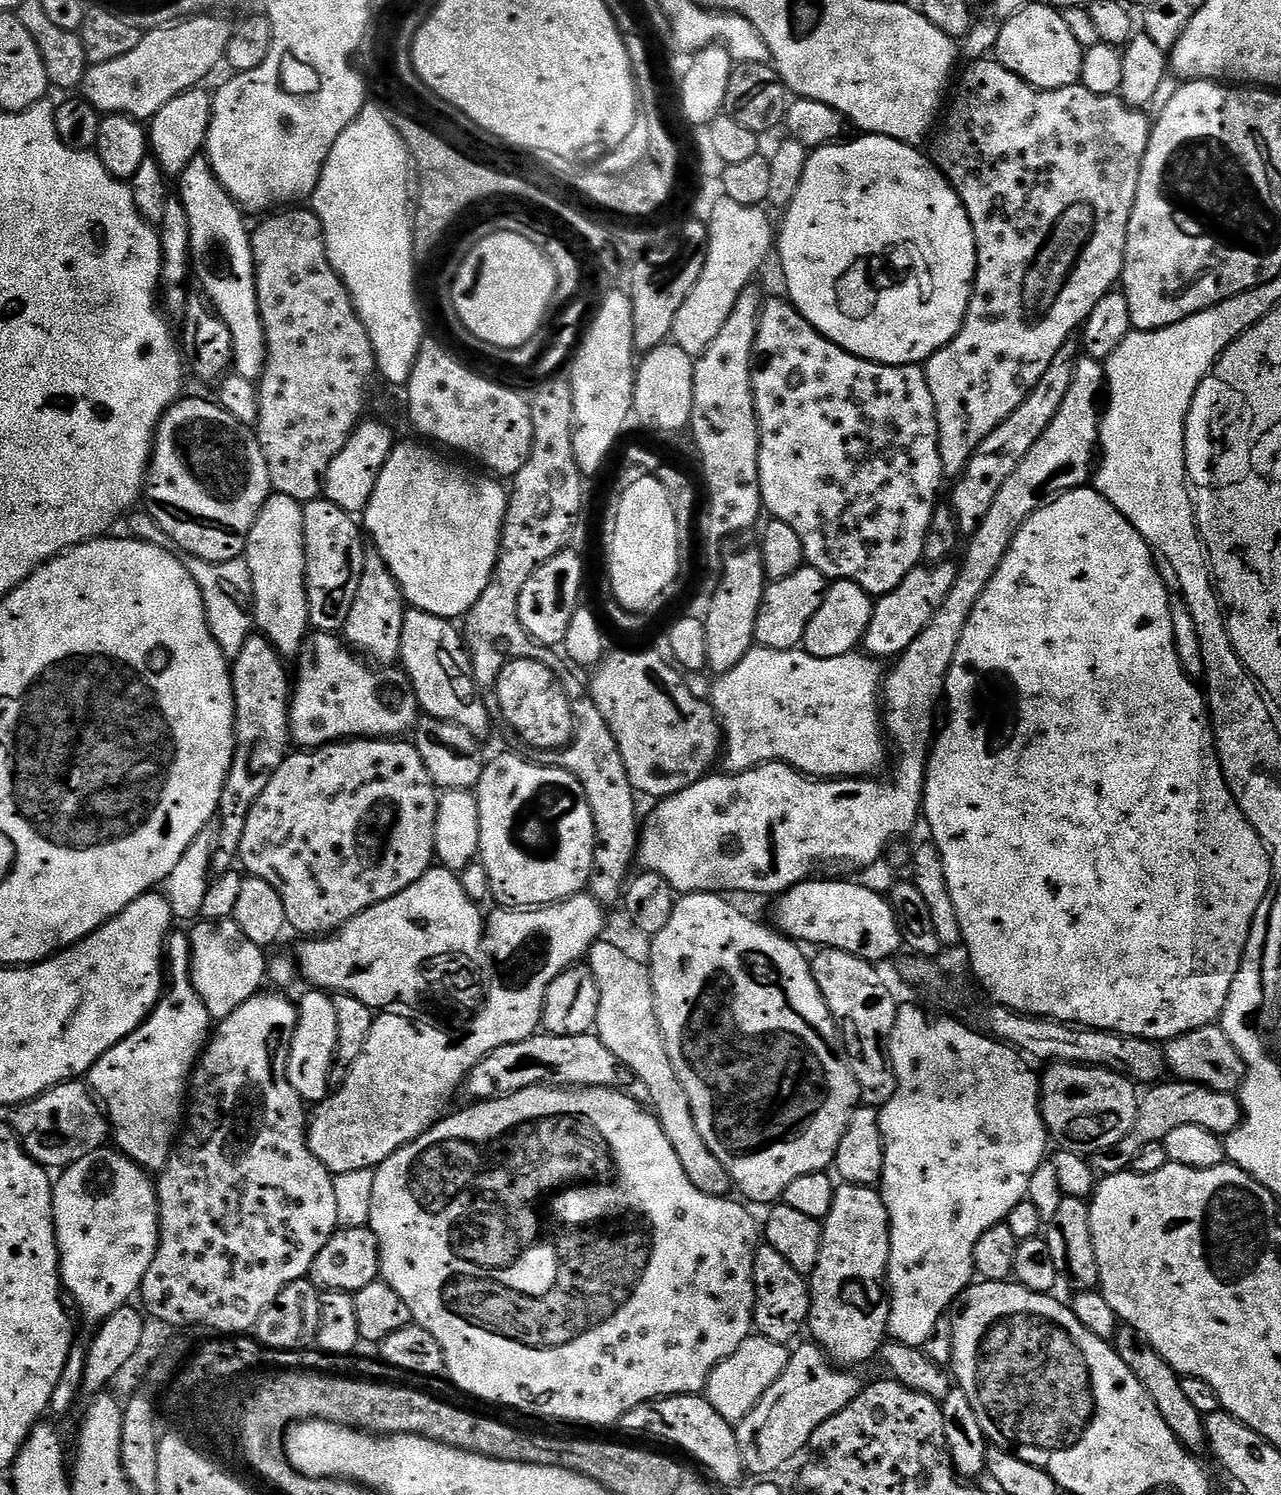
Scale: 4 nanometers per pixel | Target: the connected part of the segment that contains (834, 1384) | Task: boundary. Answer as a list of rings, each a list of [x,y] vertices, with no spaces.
[[[797,1343],[795,1345],[797,1348],[791,1349],[786,1362],[786,1370],[782,1370],[782,1374],[778,1374],[778,1382],[770,1385],[766,1394],[762,1394],[762,1398],[758,1398],[758,1402],[746,1414],[746,1418],[735,1421],[740,1461],[751,1475],[752,1472],[756,1475],[756,1478],[771,1477],[773,1475],[771,1472],[778,1471],[795,1452],[803,1453],[807,1449],[808,1439],[812,1437],[814,1430],[826,1418],[832,1418],[834,1414],[838,1414],[843,1408],[850,1406],[850,1402],[854,1402],[854,1398],[858,1398],[858,1394],[866,1387],[865,1381],[860,1381],[860,1376],[856,1373],[859,1371],[845,1370],[843,1367],[837,1366],[819,1344],[807,1343]]]

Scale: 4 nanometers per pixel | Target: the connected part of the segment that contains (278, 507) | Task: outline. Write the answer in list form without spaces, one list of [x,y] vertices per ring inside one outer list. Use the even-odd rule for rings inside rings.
[[[281,492],[268,496],[262,510],[258,510],[258,518],[254,518],[254,526],[248,531],[242,559],[250,566],[252,611],[259,635],[266,637],[281,656],[295,657],[310,632],[304,505],[294,498],[286,498]]]

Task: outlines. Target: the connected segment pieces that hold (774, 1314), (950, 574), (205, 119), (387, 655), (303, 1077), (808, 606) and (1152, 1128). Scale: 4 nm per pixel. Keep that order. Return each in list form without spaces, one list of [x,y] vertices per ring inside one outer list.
[[[767,1242],[761,1243],[754,1258],[754,1286],[756,1287],[756,1314],[754,1328],[757,1333],[770,1342],[787,1345],[788,1340],[795,1341],[808,1323],[808,1311],[812,1305],[812,1294],[806,1276],[799,1273]]]
[[[946,559],[941,564],[921,563],[894,590],[890,590],[885,596],[879,597],[873,603],[872,617],[870,624],[864,634],[862,648],[867,655],[873,658],[885,658],[884,656],[899,657],[900,653],[905,652],[922,634],[922,630],[934,618],[934,614],[946,602],[946,594],[956,581],[957,565],[951,559]]]
[[[197,86],[170,98],[170,102],[166,102],[166,106],[162,106],[162,110],[158,110],[158,114],[150,121],[150,127],[147,129],[150,152],[160,164],[160,169],[164,171],[165,176],[169,178],[179,177],[180,173],[186,170],[186,166],[190,166],[190,162],[205,151],[208,127],[212,121],[212,96],[204,93],[204,90],[203,87]]]
[[[375,550],[364,553],[364,569],[360,575],[358,594],[342,629],[345,641],[357,653],[380,666],[388,666],[400,659],[402,642],[402,622],[406,611],[406,601],[394,574],[386,566],[384,559]]]
[[[308,990],[296,1004],[296,1029],[286,1058],[286,1078],[301,1100],[319,1102],[330,1095],[328,1079],[332,1076],[332,1059],[337,1059],[338,1046],[339,1026],[333,997],[323,990]]]
[[[807,566],[794,570],[790,578],[771,581],[765,587],[764,597],[758,610],[756,644],[779,652],[799,649],[804,642],[806,626],[810,626],[810,618],[814,618],[818,606],[822,606],[822,598],[828,585],[829,581],[821,572]]]
[[[1187,1080],[1164,1083],[1157,1083],[1143,1093],[1138,1118],[1130,1134],[1126,1134],[1126,1138],[1122,1138],[1122,1142],[1118,1142],[1115,1148],[1107,1148],[1091,1157],[1090,1163],[1097,1173],[1113,1176],[1125,1171],[1142,1146],[1149,1142],[1163,1141],[1166,1134],[1170,1134],[1170,1130],[1178,1130],[1178,1126],[1202,1126],[1215,1136],[1226,1138],[1240,1125],[1242,1109],[1239,1099],[1233,1093],[1219,1092],[1202,1084],[1189,1084]]]

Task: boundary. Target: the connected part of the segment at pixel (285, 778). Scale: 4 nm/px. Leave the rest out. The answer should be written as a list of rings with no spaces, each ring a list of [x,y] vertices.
[[[353,738],[351,740],[337,740],[335,744],[323,744],[315,750],[296,750],[284,757],[282,766],[278,766],[278,770],[274,770],[274,778],[270,778],[270,782],[266,782],[266,790],[262,790],[262,794],[258,794],[258,802],[254,802],[254,806],[250,810],[250,818],[246,818],[246,830],[242,830],[242,842],[238,853],[239,863],[244,863],[243,871],[249,876],[257,876],[266,882],[270,882],[270,886],[274,886],[274,890],[278,890],[278,894],[282,898],[282,910],[286,910],[286,918],[288,919],[287,927],[292,928],[296,932],[301,932],[304,938],[319,938],[329,932],[335,932],[337,928],[341,928],[346,922],[350,922],[360,912],[365,912],[368,908],[373,908],[378,902],[382,902],[386,898],[394,898],[402,890],[406,890],[406,886],[410,886],[414,882],[418,882],[418,878],[422,878],[422,874],[433,867],[434,857],[436,855],[436,847],[434,846],[434,822],[436,821],[436,806],[438,803],[438,789],[432,783],[430,774],[426,770],[426,766],[422,762],[422,758],[418,754],[415,743],[408,742],[400,738]]]

